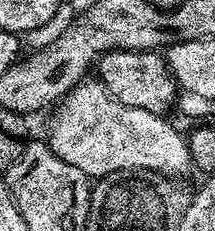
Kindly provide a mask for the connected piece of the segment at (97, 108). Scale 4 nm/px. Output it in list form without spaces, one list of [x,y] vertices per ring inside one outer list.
[[[83,80],[53,107],[54,115],[50,118],[50,138],[48,144],[60,160],[72,164],[72,168],[80,168],[86,177],[97,180],[106,174],[123,172],[153,172],[171,180],[181,179],[181,174],[191,173],[190,143],[176,127],[161,114],[144,112],[144,108],[132,108],[128,104],[120,104],[104,88],[100,80]]]

